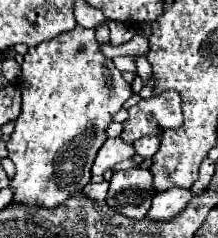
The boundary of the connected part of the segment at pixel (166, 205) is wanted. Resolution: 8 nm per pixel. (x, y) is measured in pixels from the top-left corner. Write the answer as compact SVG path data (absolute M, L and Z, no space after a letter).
M172 187L168 191L156 193L156 197L152 199L152 207L146 213L146 219L150 219L150 221L176 219L176 215L180 215L184 211L184 207L188 205L190 199L192 199L190 191L182 189L182 187Z

